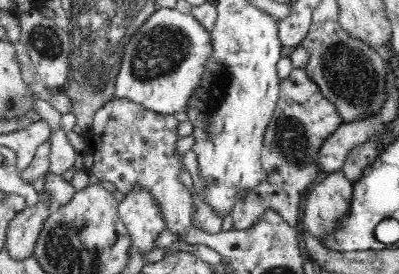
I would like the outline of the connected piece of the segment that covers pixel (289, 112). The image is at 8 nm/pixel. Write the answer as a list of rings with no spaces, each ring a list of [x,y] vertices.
[[[295,68],[289,77],[279,82],[280,92],[276,108],[265,130],[260,157],[266,179],[254,191],[247,193],[234,208],[233,231],[249,229],[267,209],[273,209],[291,227],[302,227],[307,193],[323,176],[317,161],[319,148],[342,124],[336,107],[325,99],[319,86],[309,79],[304,69]]]

